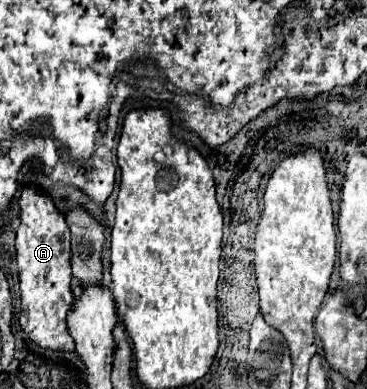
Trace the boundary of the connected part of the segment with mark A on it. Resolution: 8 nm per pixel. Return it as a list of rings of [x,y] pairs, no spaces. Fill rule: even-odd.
[[[25,185],[21,199],[21,225],[17,229],[17,267],[21,311],[19,325],[23,333],[39,347],[49,351],[73,351],[75,343],[67,329],[67,313],[71,311],[71,241],[65,217],[55,209],[51,197],[41,195],[35,185]]]

